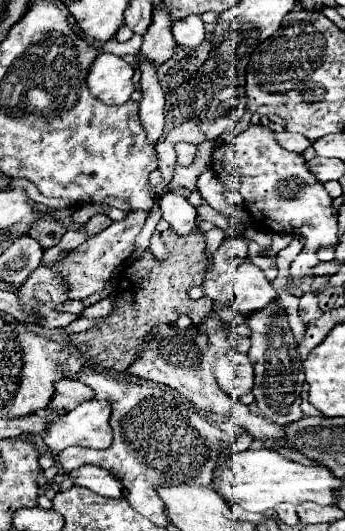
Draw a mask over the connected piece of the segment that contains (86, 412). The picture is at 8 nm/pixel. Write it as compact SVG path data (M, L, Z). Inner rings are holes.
M88 400L68 414L54 418L44 434L44 442L52 452L68 446L108 448L112 444L110 412L110 402Z

